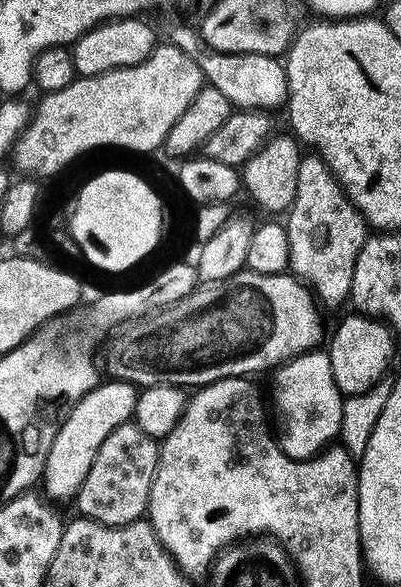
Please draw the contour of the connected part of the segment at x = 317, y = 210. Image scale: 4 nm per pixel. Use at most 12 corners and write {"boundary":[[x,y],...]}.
{"boundary":[[316,152],[283,225],[288,269],[346,305],[367,223]]}

